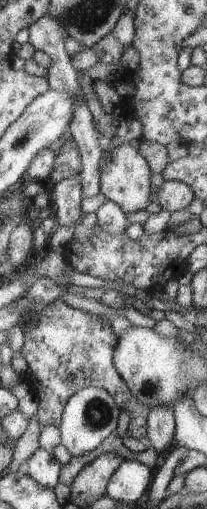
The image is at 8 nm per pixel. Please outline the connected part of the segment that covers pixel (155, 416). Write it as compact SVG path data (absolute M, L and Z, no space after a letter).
M160 406L149 410L147 417L147 444L155 447L158 454L175 443L175 417L172 407Z

